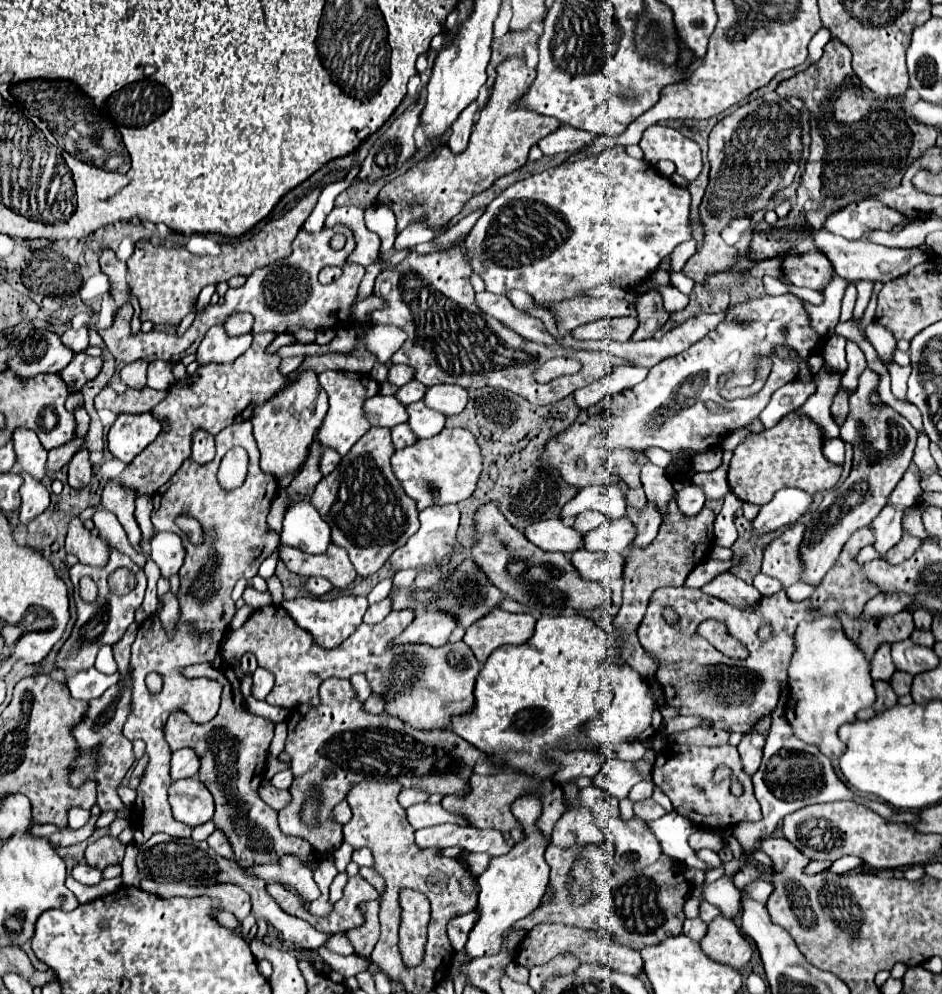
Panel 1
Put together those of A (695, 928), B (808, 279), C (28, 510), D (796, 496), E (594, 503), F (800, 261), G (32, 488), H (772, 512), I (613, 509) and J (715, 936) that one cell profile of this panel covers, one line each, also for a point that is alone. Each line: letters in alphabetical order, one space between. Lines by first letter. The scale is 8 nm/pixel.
A
B F
C G
D H
E I
J

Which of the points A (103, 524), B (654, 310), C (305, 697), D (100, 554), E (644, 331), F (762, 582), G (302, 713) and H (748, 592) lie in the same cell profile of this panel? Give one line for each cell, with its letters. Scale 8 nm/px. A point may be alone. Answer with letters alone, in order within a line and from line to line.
A
B E
C
D
F
G
H

